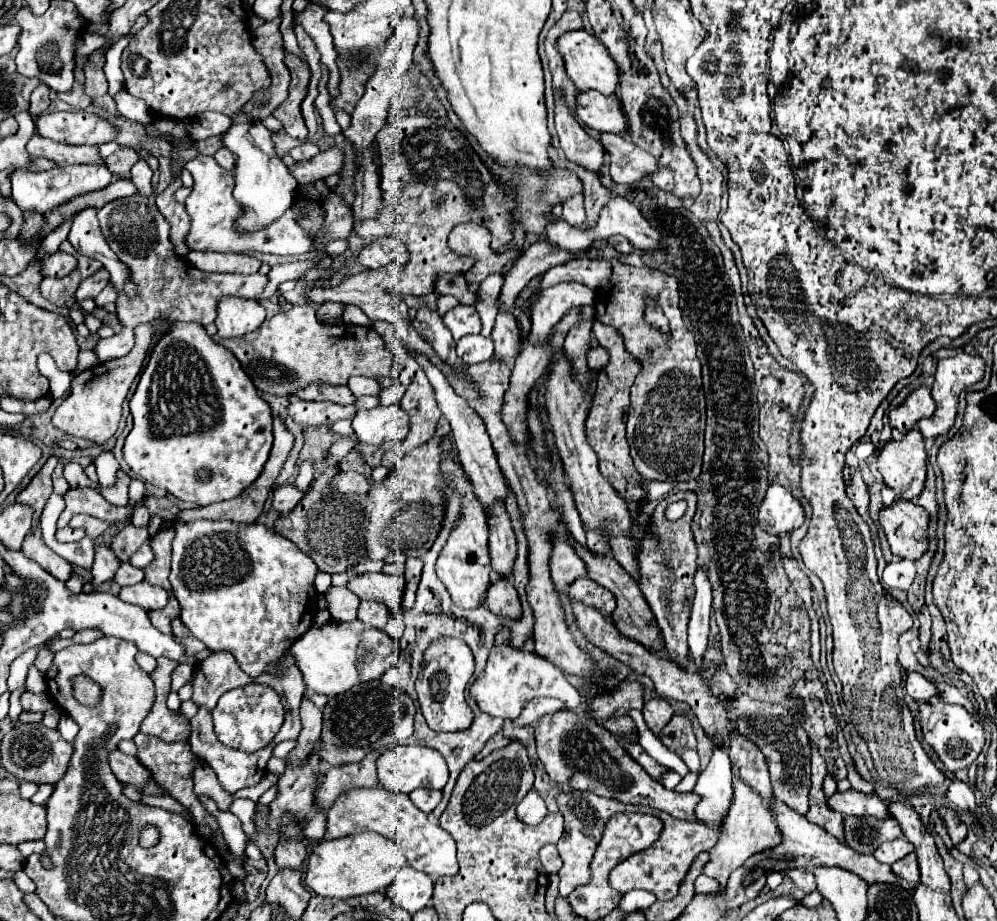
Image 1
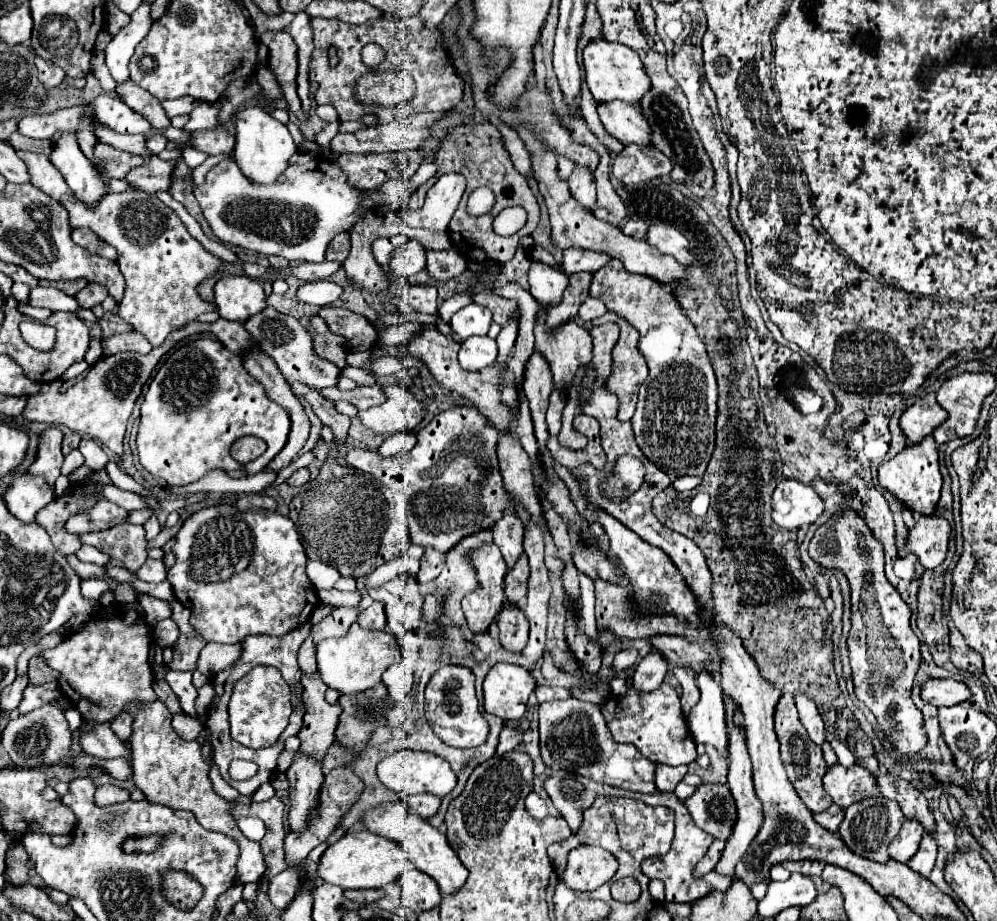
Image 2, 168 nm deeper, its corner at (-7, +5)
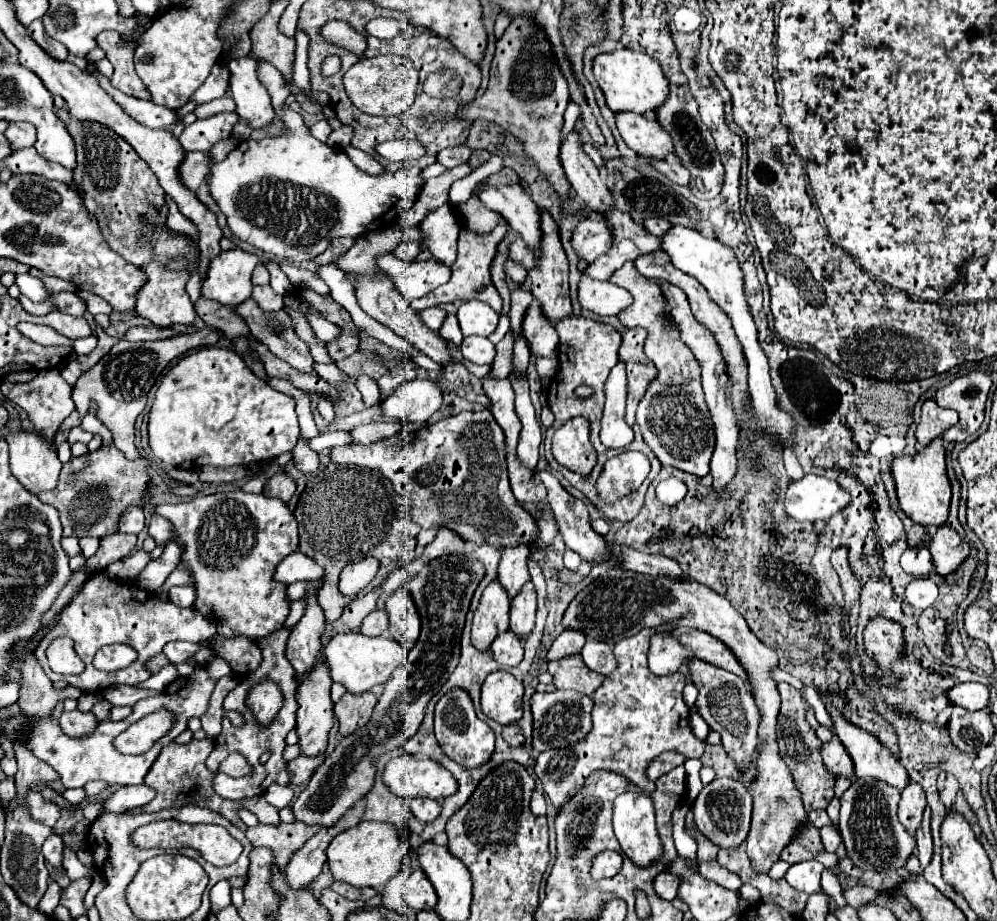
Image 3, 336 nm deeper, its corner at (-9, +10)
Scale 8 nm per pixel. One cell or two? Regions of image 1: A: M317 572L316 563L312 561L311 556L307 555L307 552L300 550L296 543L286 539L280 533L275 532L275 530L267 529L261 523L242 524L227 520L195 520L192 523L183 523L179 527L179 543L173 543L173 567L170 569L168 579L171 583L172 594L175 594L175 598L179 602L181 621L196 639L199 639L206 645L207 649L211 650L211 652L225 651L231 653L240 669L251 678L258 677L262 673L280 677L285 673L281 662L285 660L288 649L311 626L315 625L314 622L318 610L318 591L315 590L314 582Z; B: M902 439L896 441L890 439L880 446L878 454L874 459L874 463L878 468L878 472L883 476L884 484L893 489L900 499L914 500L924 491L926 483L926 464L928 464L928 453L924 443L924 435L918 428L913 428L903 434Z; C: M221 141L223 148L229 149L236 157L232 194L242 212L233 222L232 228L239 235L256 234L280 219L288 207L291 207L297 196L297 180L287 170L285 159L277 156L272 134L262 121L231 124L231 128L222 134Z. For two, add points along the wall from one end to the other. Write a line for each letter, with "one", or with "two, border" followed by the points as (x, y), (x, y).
A: one
B: one
C: one

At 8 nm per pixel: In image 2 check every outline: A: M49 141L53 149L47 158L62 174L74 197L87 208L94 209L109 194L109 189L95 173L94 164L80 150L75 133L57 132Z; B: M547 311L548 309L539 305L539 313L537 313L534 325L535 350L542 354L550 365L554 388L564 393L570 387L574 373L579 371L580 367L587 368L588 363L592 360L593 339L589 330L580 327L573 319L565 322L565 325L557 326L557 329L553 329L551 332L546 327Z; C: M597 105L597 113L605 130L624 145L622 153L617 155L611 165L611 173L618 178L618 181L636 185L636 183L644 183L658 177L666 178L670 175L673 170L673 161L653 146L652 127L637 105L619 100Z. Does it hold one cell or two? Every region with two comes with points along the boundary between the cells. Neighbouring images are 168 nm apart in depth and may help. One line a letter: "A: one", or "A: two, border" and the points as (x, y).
A: one
B: one
C: two, border (652, 145), (628, 143), (624, 146)

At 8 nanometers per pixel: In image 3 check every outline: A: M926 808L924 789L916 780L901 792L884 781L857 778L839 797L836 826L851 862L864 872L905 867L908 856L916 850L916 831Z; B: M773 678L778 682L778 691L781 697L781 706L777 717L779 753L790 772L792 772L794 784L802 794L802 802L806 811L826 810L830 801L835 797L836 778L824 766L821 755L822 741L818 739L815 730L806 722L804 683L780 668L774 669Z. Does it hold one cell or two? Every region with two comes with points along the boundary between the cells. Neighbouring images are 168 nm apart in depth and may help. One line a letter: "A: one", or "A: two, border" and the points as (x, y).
A: two, border (901, 792), (897, 806), (898, 820), (914, 836)
B: two, border (778, 682), (788, 682), (803, 697)

